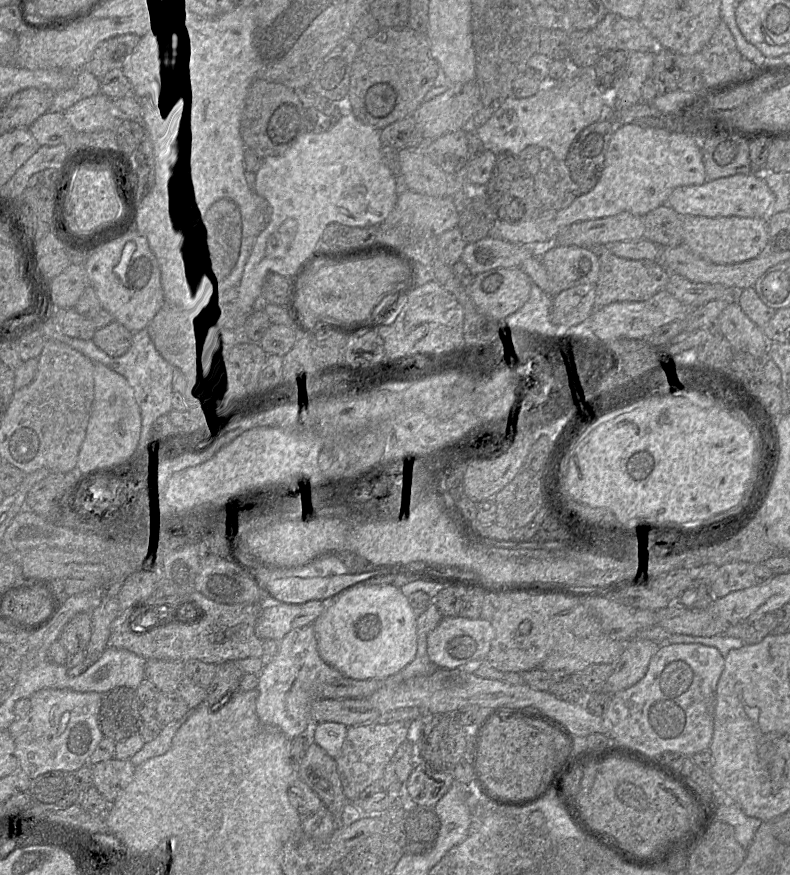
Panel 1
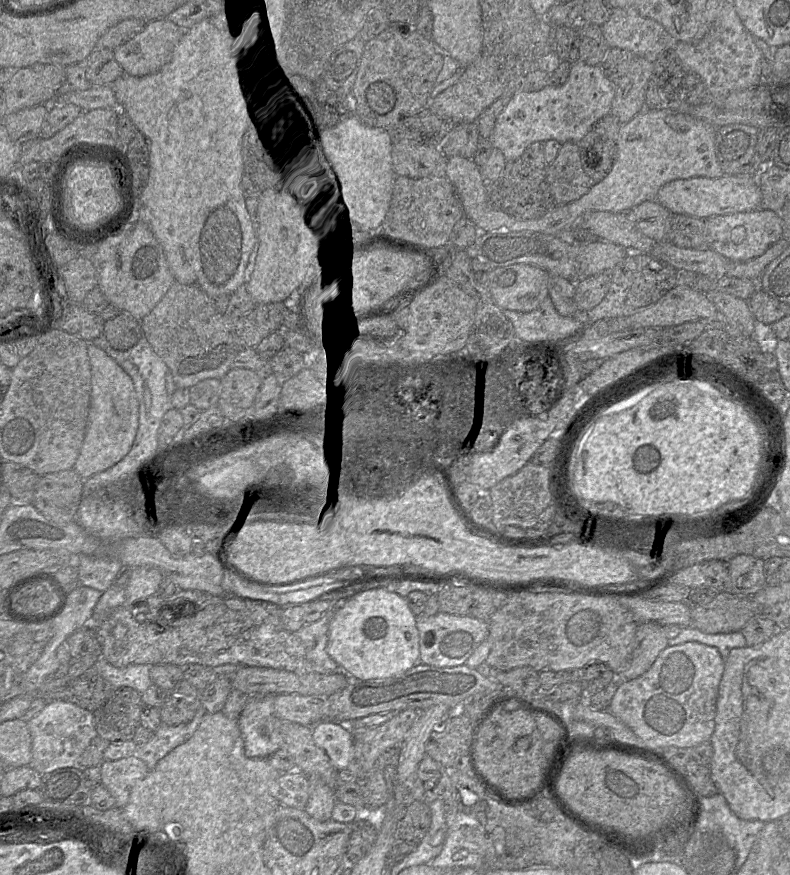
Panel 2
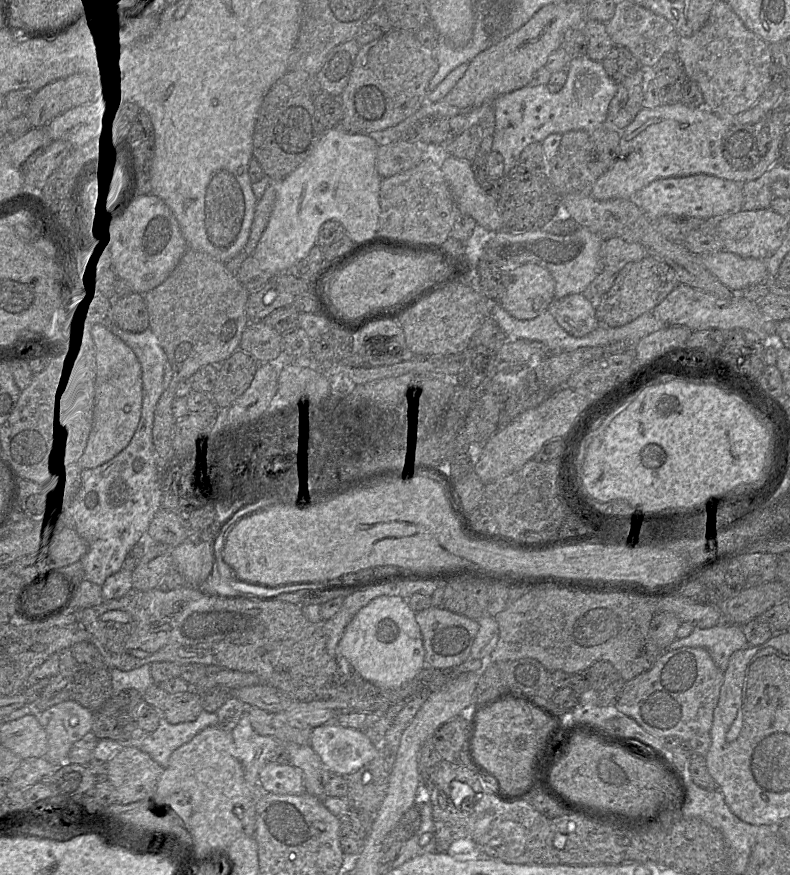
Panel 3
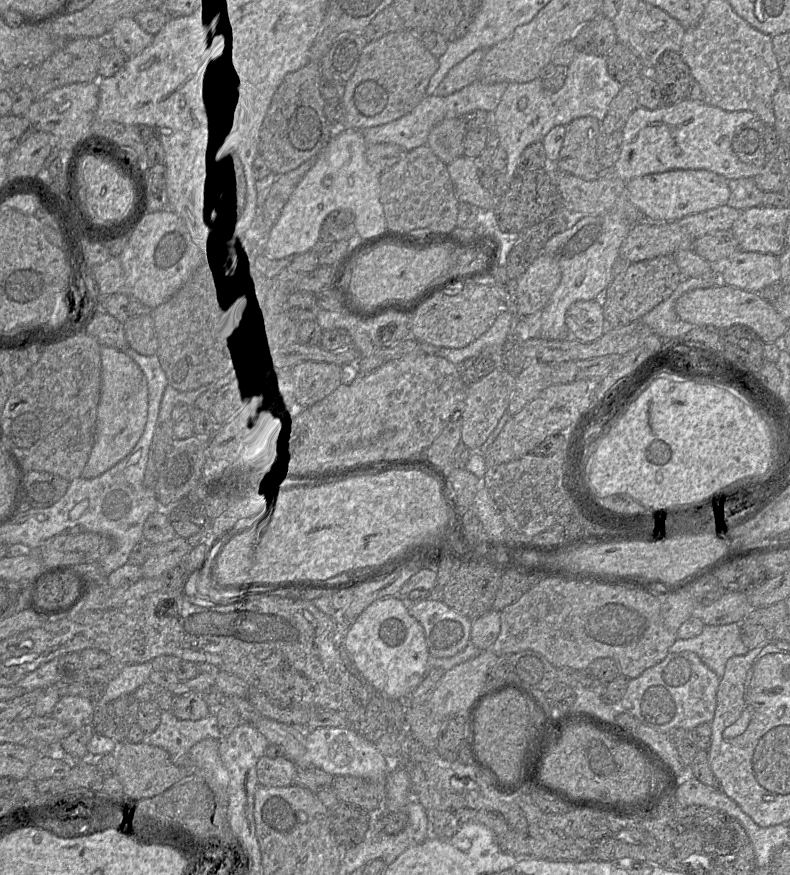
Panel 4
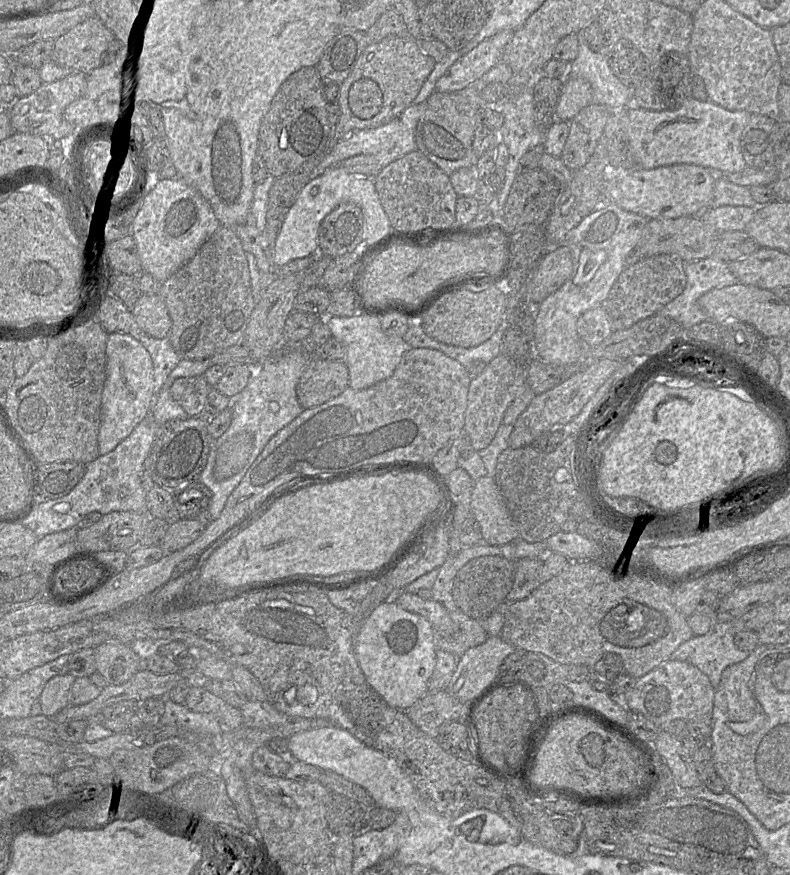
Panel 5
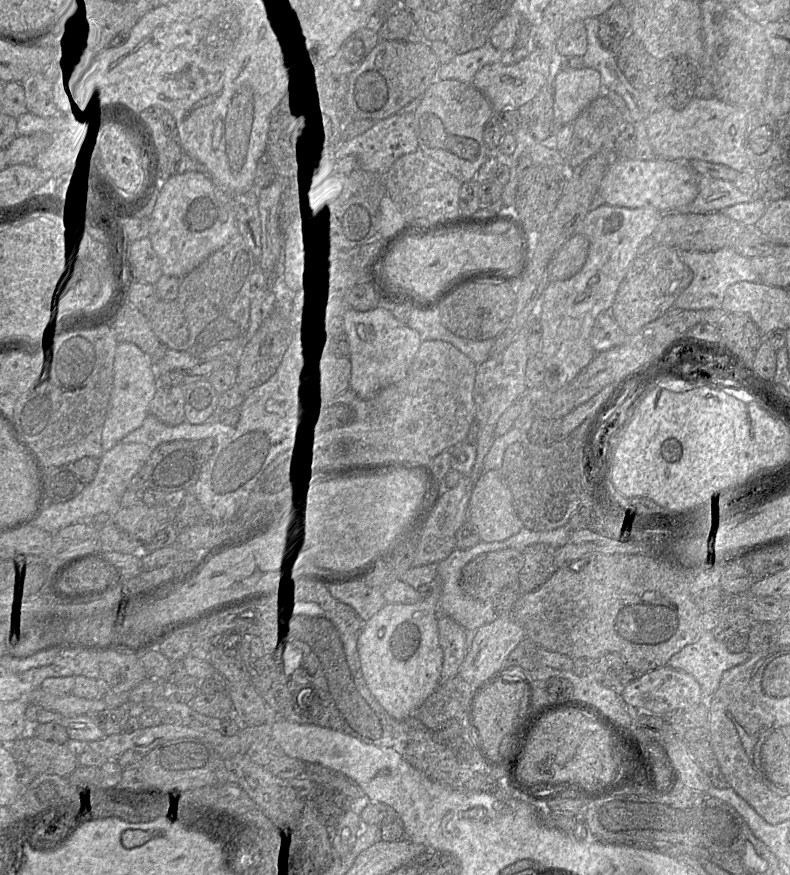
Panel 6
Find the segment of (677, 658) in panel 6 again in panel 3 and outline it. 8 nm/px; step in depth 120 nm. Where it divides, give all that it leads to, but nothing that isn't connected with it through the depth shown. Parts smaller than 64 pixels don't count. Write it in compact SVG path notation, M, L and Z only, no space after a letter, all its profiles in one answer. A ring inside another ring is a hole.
M722 622L713 627L695 627L693 632L682 639L675 639L668 649L702 647L711 655L716 666L724 672L730 656L737 650L747 648L749 643L741 625Z

